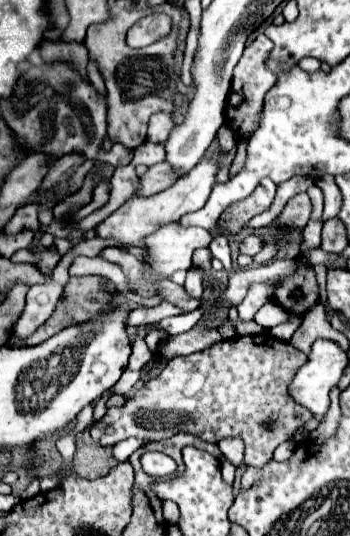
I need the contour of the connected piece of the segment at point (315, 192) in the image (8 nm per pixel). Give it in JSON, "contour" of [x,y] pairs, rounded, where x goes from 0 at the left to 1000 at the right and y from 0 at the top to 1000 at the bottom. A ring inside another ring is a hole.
{"contour":[[[891,343],[891,347],[886,347],[874,358],[880,358],[880,366],[886,366],[891,381],[897,381],[897,392],[891,392],[891,407],[914,407],[914,403],[920,403],[920,384],[926,384],[926,362],[920,362],[914,347]]]}

